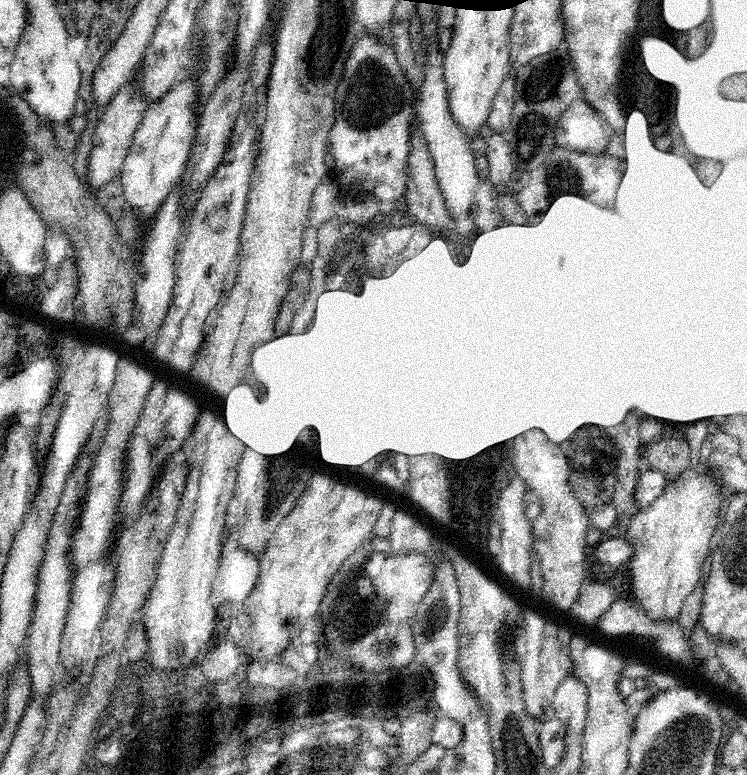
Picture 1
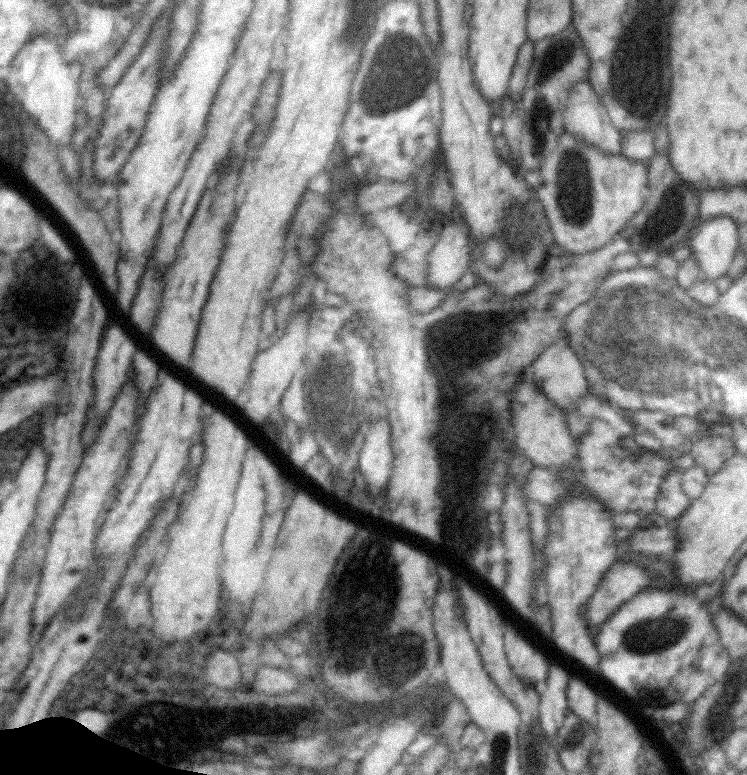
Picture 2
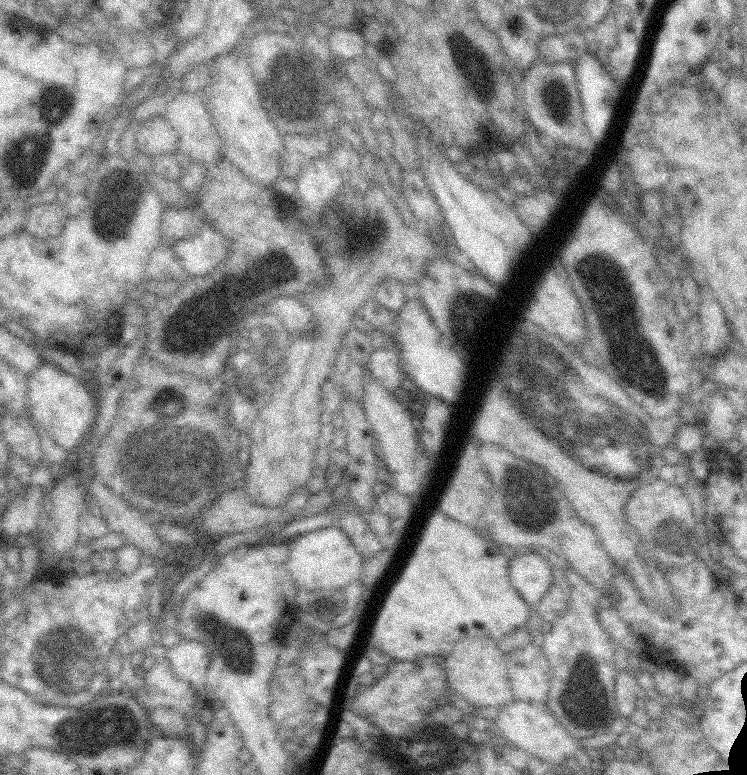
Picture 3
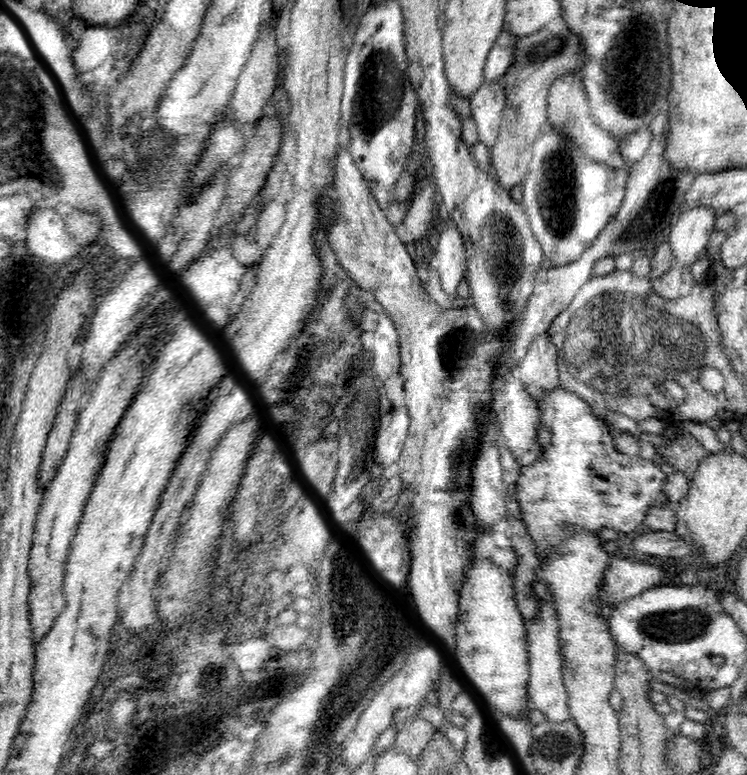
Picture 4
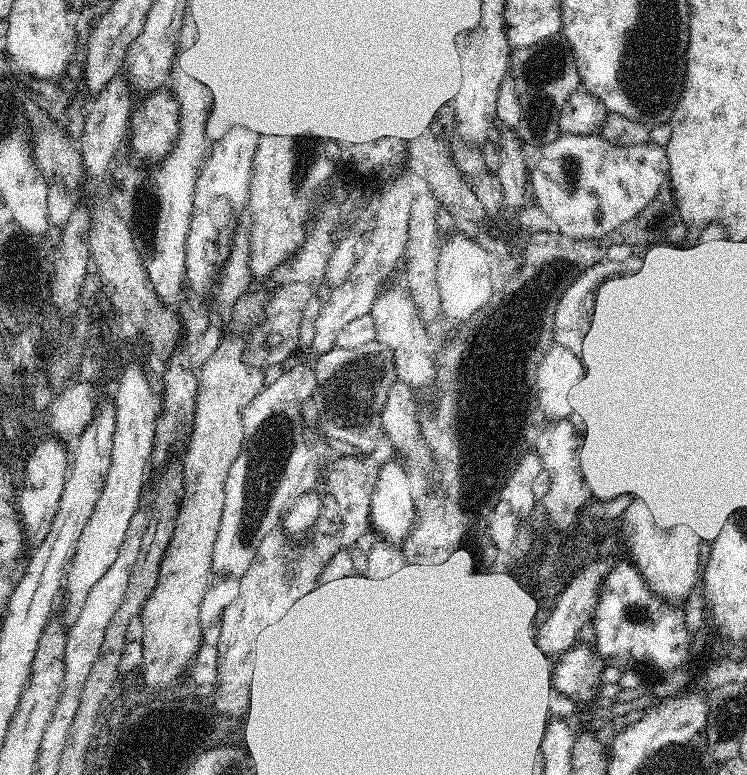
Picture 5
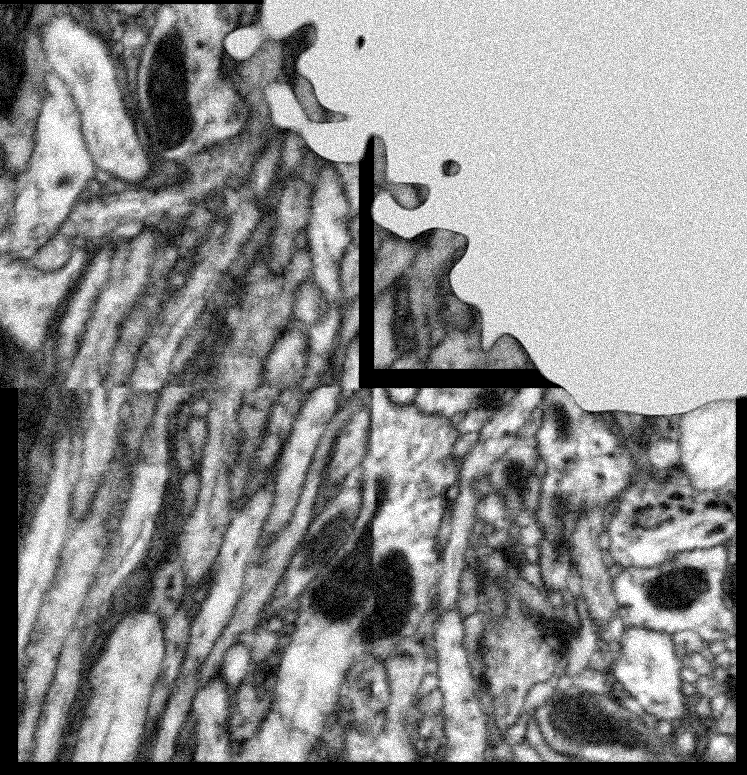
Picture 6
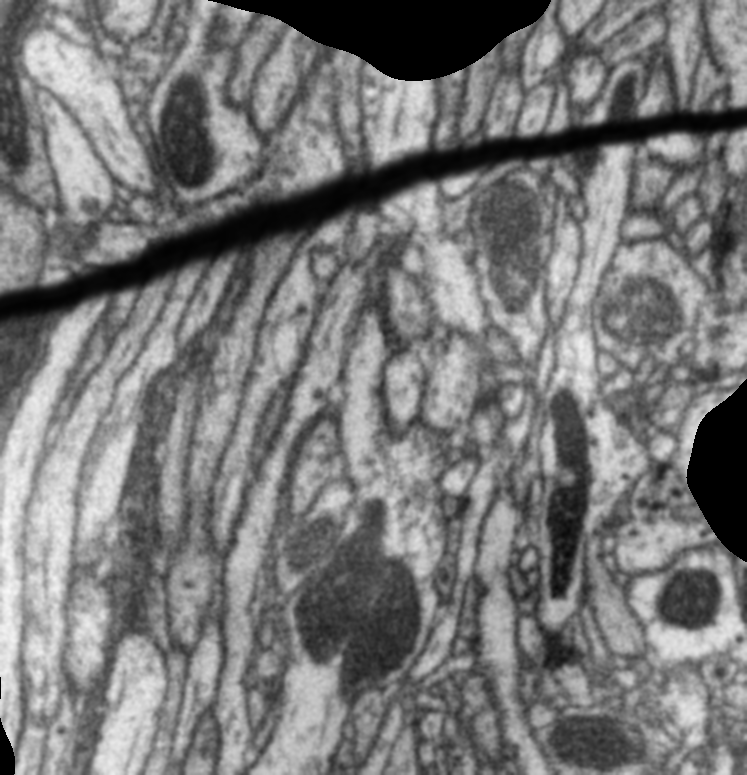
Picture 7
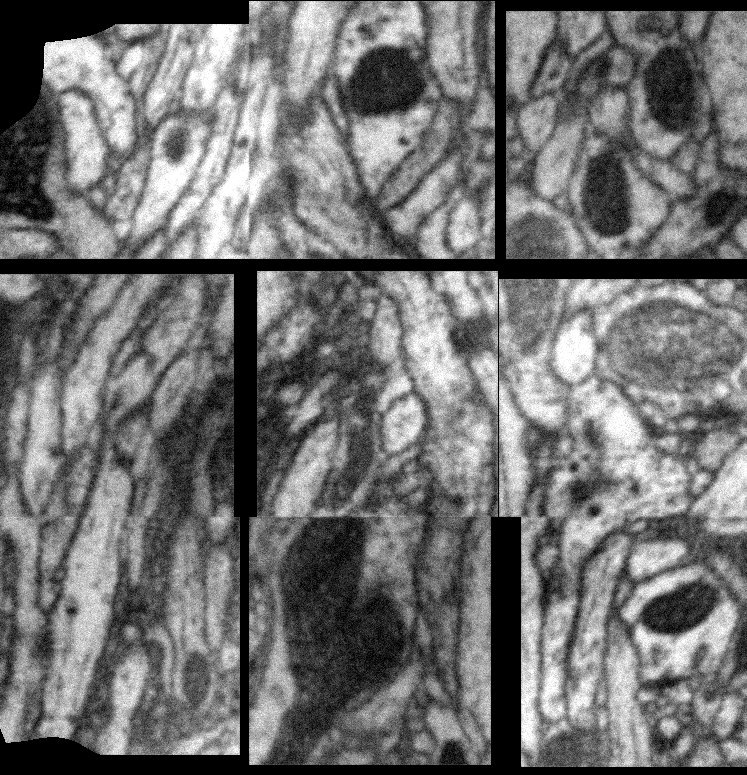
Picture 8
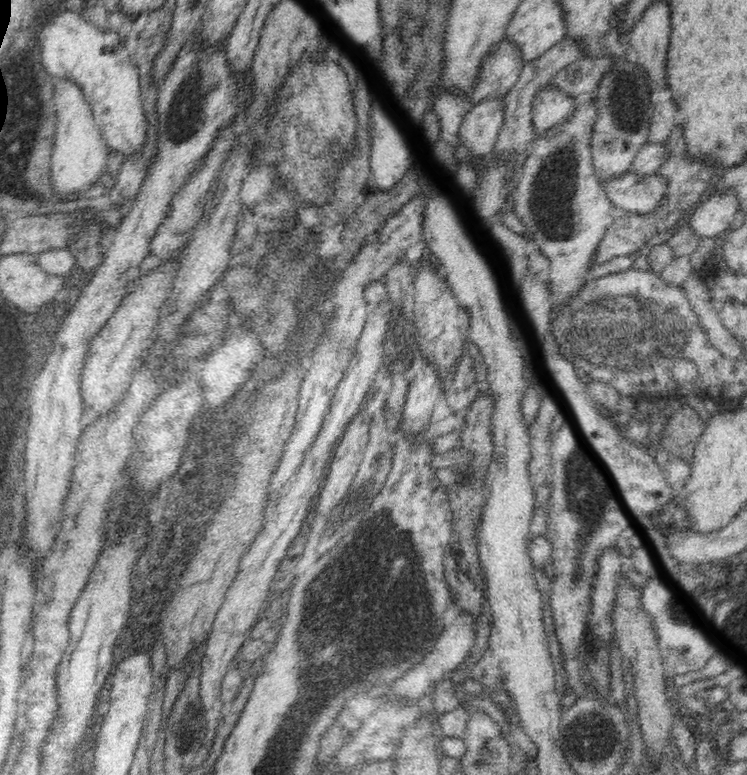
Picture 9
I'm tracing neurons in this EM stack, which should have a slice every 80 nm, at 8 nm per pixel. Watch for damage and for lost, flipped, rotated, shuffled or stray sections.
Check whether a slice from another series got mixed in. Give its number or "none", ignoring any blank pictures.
3

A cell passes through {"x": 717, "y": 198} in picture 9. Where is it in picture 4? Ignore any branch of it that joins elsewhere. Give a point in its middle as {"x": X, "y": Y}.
{"x": 688, "y": 236}

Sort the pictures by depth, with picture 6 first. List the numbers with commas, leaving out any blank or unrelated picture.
6, 7, 9, 8, 4, 2, 1, 5

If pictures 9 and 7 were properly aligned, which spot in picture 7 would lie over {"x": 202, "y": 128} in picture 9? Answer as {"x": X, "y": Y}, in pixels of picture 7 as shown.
{"x": 196, "y": 174}

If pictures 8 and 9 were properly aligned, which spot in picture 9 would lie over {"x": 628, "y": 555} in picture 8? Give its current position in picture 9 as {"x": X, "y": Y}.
{"x": 623, "y": 555}

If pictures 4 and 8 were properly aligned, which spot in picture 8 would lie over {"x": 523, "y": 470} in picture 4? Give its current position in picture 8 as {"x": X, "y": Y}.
{"x": 549, "y": 479}

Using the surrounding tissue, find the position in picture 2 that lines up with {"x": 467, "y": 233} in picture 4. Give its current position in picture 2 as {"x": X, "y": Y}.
{"x": 476, "y": 216}

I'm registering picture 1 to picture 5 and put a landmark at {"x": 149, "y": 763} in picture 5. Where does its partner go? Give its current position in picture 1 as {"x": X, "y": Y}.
{"x": 153, "y": 771}

